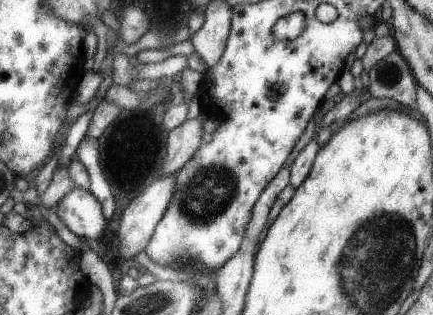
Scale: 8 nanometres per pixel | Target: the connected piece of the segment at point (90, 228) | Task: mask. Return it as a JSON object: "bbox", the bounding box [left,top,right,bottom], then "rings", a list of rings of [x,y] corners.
{"bbox":[55,187,105,240],"rings":[[[74,187],[55,205],[61,223],[79,239],[99,240],[105,229],[105,219],[97,199],[81,187]]]}

